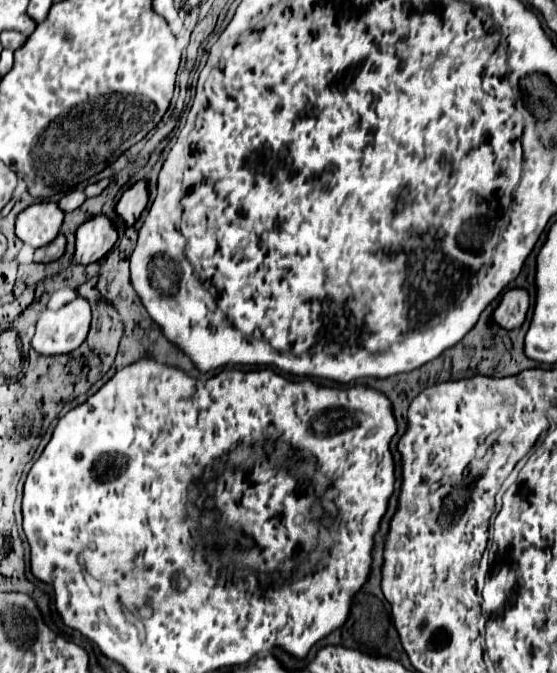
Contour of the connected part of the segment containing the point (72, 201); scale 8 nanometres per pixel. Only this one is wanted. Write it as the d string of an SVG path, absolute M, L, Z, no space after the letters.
M75 189L75 191L71 191L71 193L67 193L67 195L63 195L63 197L59 199L59 207L61 207L65 213L67 213L67 211L75 211L77 207L83 205L85 199L87 199L87 197L85 197L83 189Z

